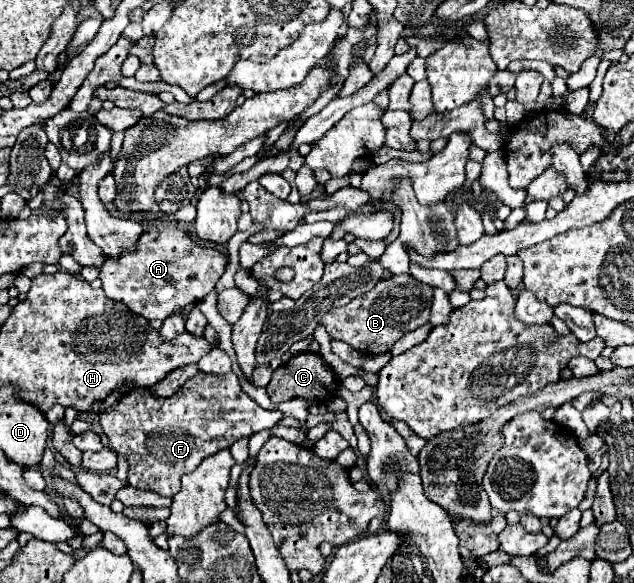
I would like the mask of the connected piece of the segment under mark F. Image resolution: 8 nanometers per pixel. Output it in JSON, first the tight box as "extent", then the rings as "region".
{"extent":[101,372,283,496],"region":[[[199,372],[197,376],[187,380],[187,384],[175,396],[163,400],[157,400],[151,392],[131,392],[101,414],[101,426],[109,438],[111,450],[121,452],[129,462],[127,482],[135,488],[151,490],[161,496],[175,496],[181,488],[181,476],[193,472],[203,462],[203,458],[229,448],[243,436],[249,438],[255,432],[275,428],[281,420],[283,414],[279,410],[265,410],[255,400],[251,400],[241,390],[239,378],[233,372],[229,372],[227,376],[211,376]]]}

